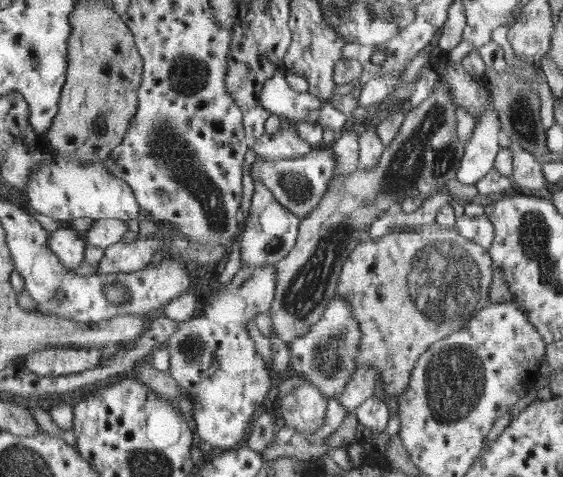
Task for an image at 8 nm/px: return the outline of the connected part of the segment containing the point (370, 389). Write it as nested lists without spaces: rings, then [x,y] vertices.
[[[376,367],[356,370],[344,392],[337,397],[344,407],[348,407],[348,413],[352,416],[357,415],[358,407],[378,391],[376,385],[381,381],[379,374],[380,369]]]

